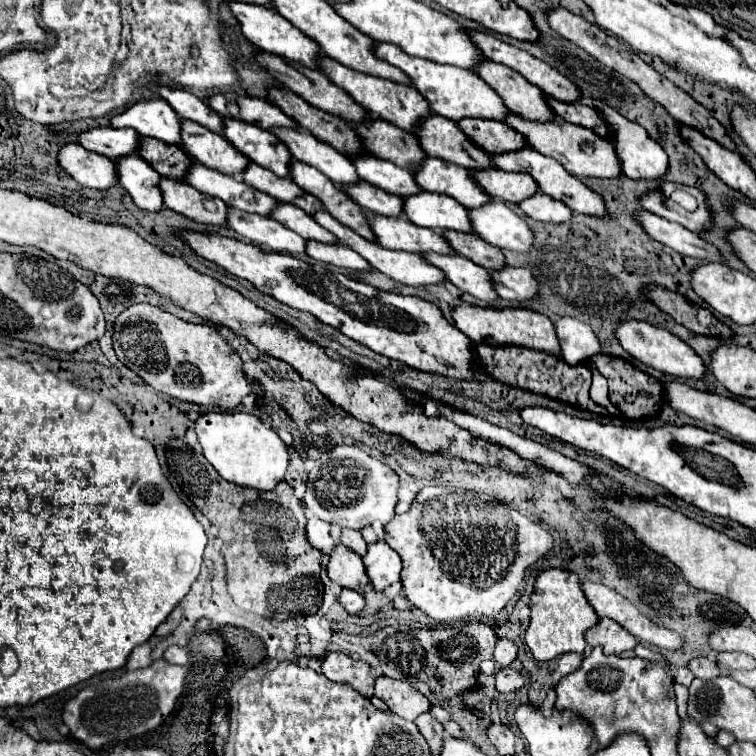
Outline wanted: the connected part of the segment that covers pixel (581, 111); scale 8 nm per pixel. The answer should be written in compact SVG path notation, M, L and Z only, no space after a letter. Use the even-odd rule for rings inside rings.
M548 97L548 105L564 121L580 125L580 127L588 127L596 135L610 139L610 127L606 127L606 121L602 121L602 117L598 115L598 111L594 111L594 107L588 107L582 103L562 103L562 101L556 101L552 97Z

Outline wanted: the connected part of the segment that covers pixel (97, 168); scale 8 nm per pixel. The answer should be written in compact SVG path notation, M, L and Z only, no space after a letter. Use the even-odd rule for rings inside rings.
M68 143L58 153L60 165L74 177L80 185L108 191L118 183L116 165L104 155L96 155L94 151L86 151L82 145Z

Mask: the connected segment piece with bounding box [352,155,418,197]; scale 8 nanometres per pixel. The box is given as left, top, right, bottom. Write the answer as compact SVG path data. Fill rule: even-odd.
M364 155L364 157L354 157L352 163L356 165L358 175L362 175L362 179L370 185L376 185L400 197L410 197L418 193L418 183L414 183L414 175L386 159Z

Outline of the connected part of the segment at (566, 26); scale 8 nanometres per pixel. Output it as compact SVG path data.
M556 7L554 11L548 13L548 23L554 31L558 31L562 37L570 39L572 43L576 43L578 47L582 47L586 53L590 53L592 57L596 57L602 65L610 67L610 69L616 69L620 71L624 77L632 79L636 85L640 85L640 89L650 97L654 99L656 103L660 103L676 121L680 121L682 125L686 127L694 127L698 129L702 135L710 137L710 139L716 139L722 147L726 147L728 151L738 151L736 149L736 143L730 139L730 135L726 133L726 129L720 125L718 119L712 117L712 113L702 107L698 101L694 101L686 91L682 91L680 87L676 87L672 81L668 81L664 75L656 73L656 69L652 69L652 65L648 65L646 61L642 61L638 57L638 53L634 53L626 43L622 43L620 39L616 39L614 35L608 35L606 31L602 31L598 25L592 25L588 23L584 17L578 17L562 7Z

